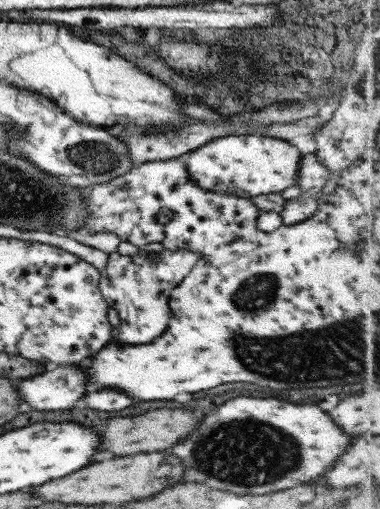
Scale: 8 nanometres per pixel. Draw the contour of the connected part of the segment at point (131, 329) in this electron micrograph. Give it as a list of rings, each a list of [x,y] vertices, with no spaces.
[[[163,249],[157,254],[120,255],[118,252],[108,254],[107,264],[100,271],[99,291],[105,303],[113,308],[119,318],[119,328],[110,329],[121,343],[149,343],[157,339],[171,318],[168,305],[169,291],[181,282],[195,265],[200,255],[191,250]]]

